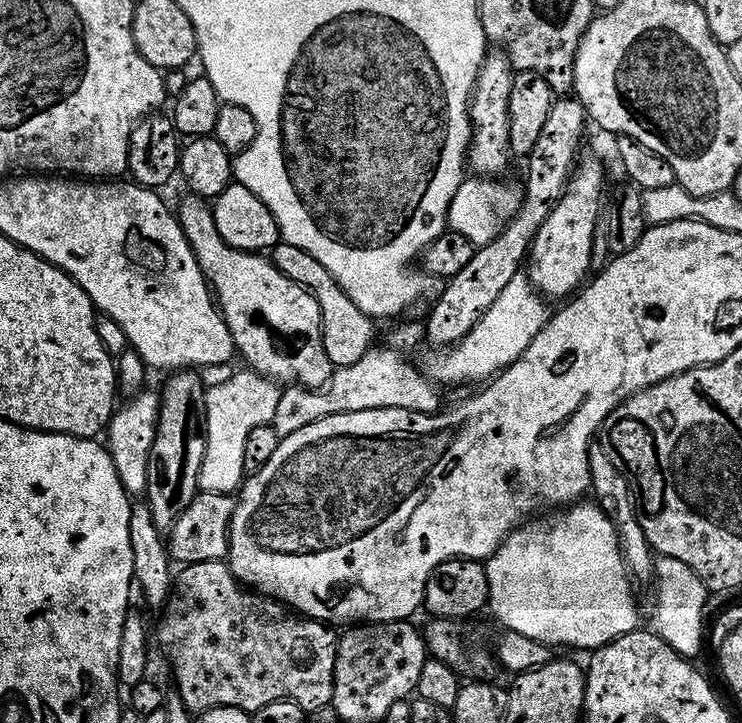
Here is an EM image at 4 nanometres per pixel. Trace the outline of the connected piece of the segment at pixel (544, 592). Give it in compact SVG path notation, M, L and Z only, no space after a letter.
M608 529L600 538L596 539L589 548L584 548L581 552L572 553L572 536L568 532L560 532L557 536L552 536L549 540L516 540L512 538L505 543L504 547L487 561L486 571L488 573L488 594L490 597L490 612L500 619L501 629L517 632L526 638L530 638L539 644L557 646L556 644L572 643L576 648L593 648L599 650L605 644L611 644L613 640L622 637L627 633L632 633L632 624L634 624L634 612L632 612L631 601L636 597L634 590L626 582L620 582L620 567L624 560L620 557L620 536L614 529Z

